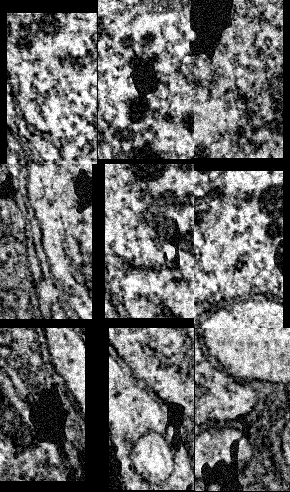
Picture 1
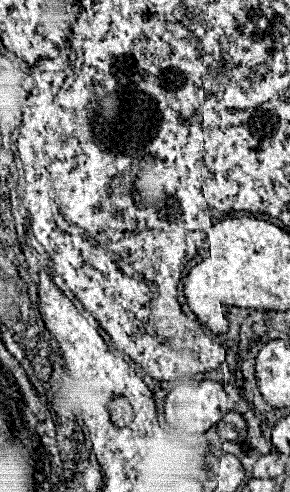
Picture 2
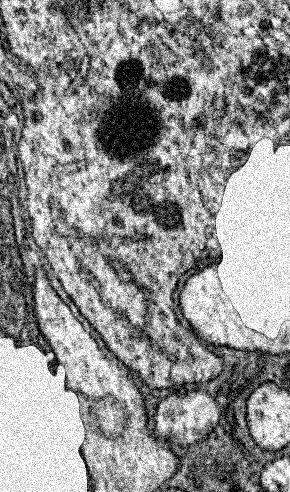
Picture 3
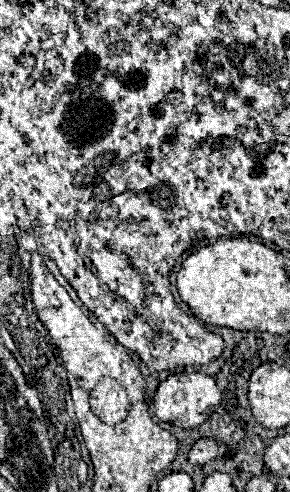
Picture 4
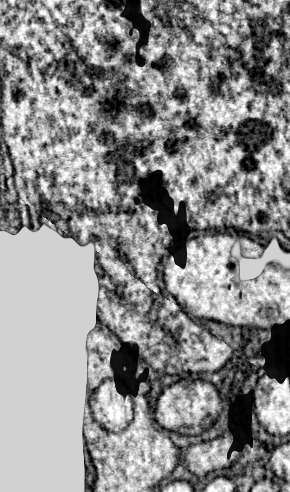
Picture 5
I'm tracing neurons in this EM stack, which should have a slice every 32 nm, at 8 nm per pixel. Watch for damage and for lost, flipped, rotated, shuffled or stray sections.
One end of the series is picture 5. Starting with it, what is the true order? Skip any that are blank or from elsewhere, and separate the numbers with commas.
5, 1, 4, 3, 2

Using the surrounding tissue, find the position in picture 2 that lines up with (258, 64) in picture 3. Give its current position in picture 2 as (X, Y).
(253, 22)

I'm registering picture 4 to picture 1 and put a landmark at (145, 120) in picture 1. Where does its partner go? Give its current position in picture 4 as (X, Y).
(92, 77)

